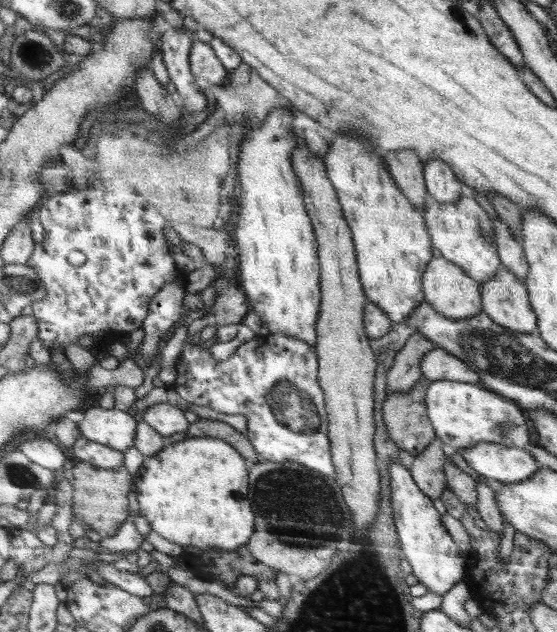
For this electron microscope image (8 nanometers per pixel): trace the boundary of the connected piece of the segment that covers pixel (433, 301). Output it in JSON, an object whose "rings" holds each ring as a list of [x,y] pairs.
{"rings":[[[444,257],[433,258],[425,270],[424,278],[425,300],[446,318],[465,319],[482,312],[482,286],[477,279],[470,278],[461,266],[450,262]]]}

